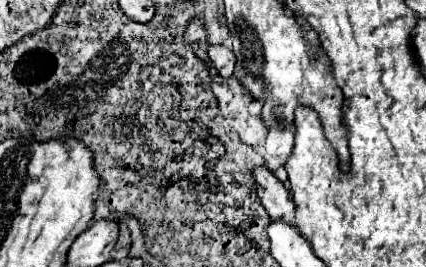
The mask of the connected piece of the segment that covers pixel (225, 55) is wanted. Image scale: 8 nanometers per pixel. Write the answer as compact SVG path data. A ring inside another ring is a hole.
M212 44L208 48L208 58L212 60L212 64L214 64L214 68L218 70L220 76L224 76L224 78L232 76L232 70L234 70L234 64L236 64L236 56L228 46Z

